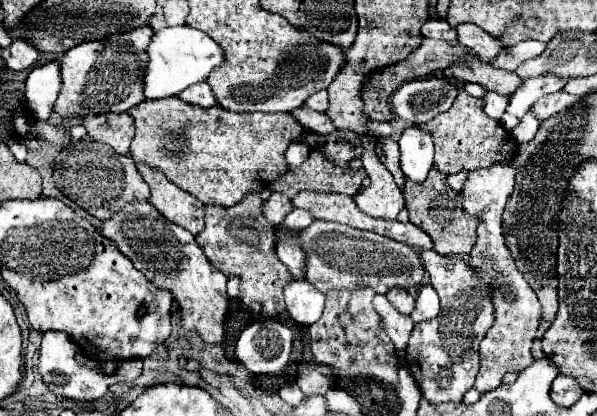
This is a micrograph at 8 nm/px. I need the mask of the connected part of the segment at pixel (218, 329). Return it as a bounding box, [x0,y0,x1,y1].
[102,203,228,343]

